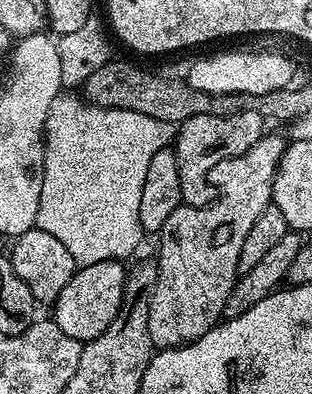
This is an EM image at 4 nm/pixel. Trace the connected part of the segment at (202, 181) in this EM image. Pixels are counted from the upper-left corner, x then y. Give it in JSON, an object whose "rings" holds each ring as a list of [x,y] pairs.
{"rings":[[[239,111],[233,115],[195,115],[179,124],[174,135],[174,150],[182,185],[180,198],[187,206],[208,207],[212,204],[218,197],[218,191],[212,188],[208,174],[219,163],[227,164],[246,154],[265,135],[264,119],[258,111]]]}

